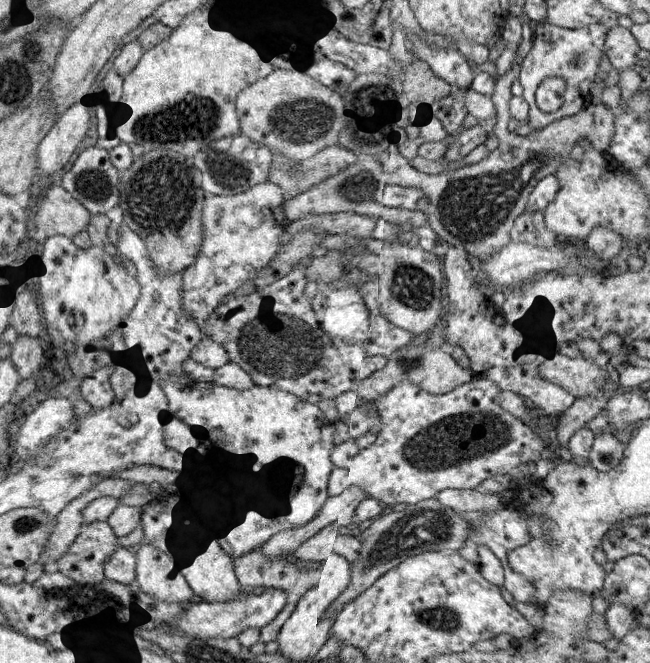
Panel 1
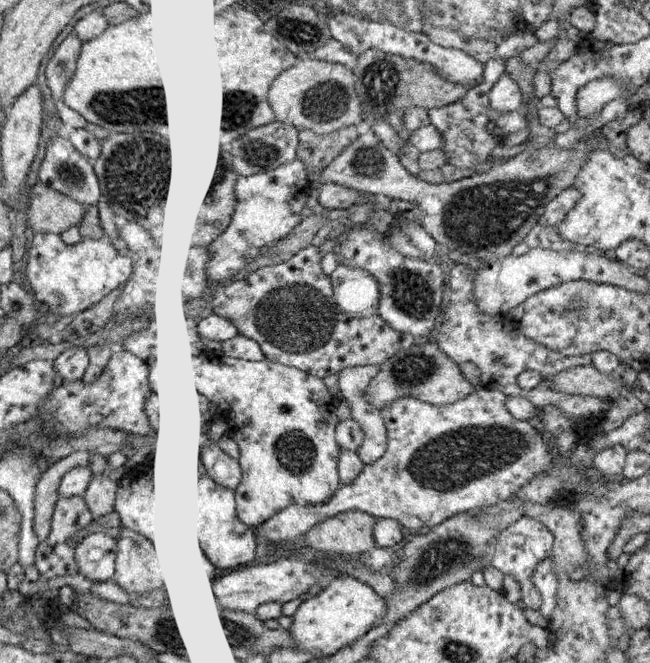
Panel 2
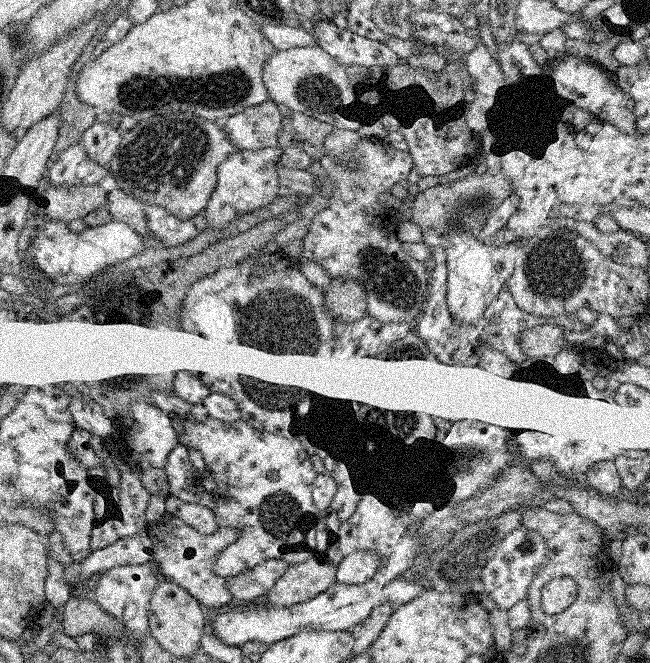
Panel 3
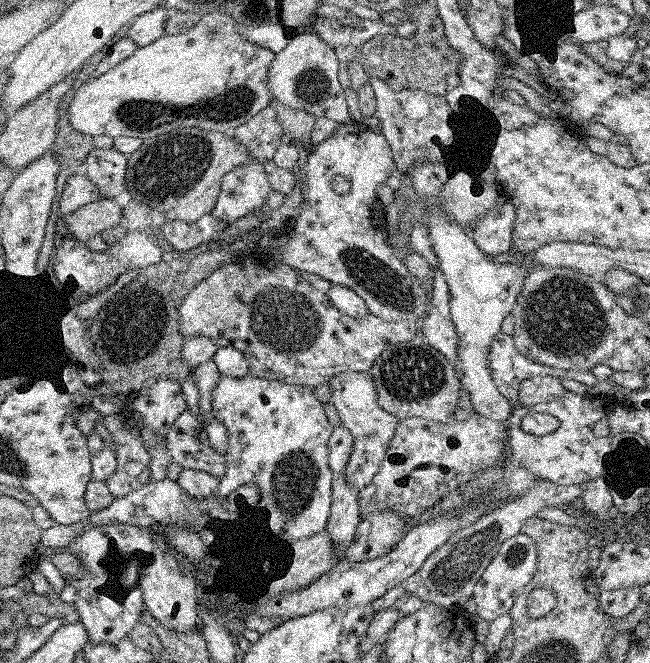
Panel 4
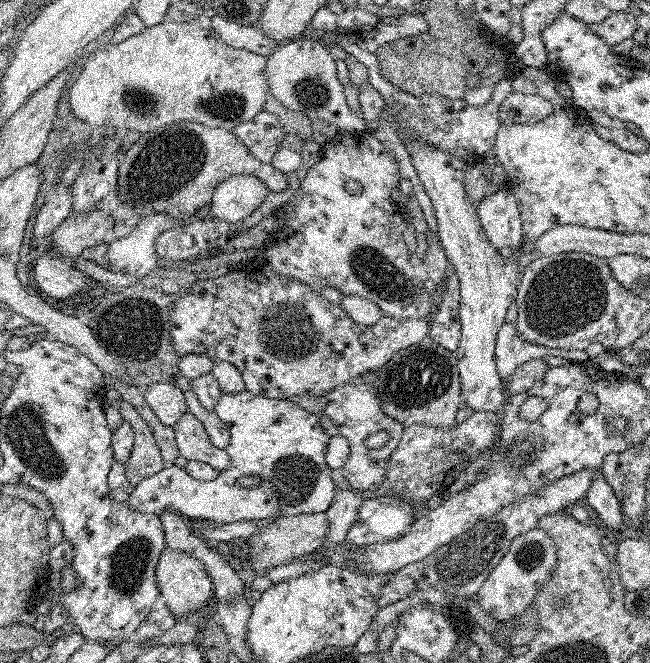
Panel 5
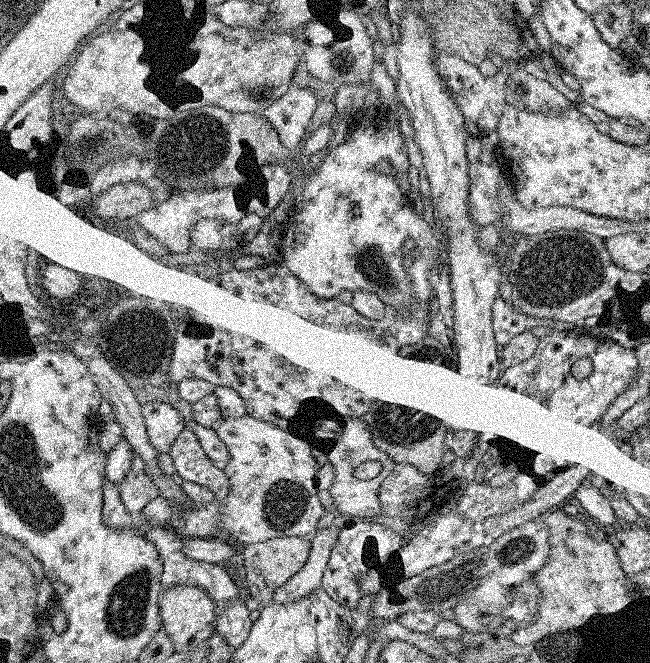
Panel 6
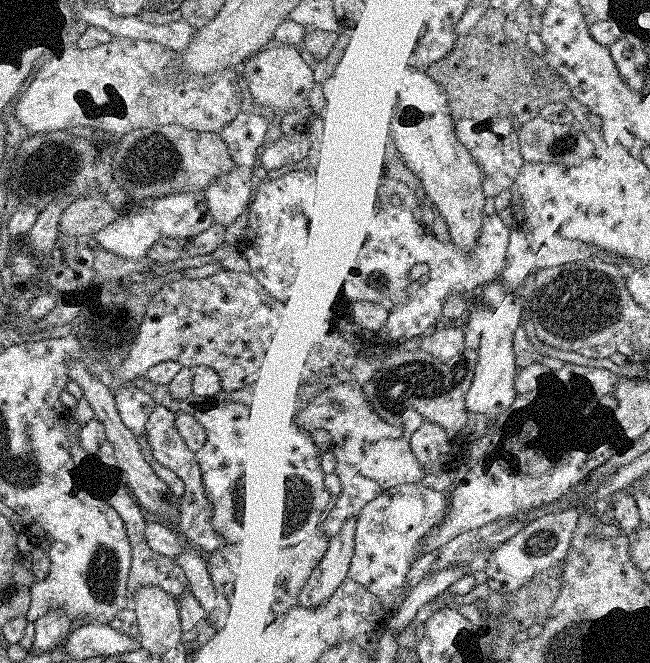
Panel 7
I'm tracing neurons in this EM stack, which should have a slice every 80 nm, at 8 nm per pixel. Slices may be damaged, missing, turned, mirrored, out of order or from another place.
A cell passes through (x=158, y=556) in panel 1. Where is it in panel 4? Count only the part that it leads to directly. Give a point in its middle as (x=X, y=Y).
(x=169, y=594)

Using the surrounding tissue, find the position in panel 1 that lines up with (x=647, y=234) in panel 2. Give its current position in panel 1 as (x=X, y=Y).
(x=617, y=228)

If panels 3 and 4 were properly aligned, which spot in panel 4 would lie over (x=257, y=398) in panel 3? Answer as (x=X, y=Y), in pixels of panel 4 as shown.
(x=267, y=344)

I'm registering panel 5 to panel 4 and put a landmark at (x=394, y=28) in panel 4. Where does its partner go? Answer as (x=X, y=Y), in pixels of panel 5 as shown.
(x=405, y=33)

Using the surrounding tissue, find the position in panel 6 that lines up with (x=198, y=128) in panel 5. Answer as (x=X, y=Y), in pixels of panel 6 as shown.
(x=218, y=114)

